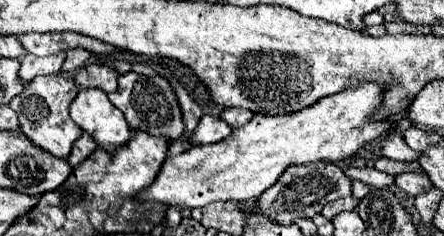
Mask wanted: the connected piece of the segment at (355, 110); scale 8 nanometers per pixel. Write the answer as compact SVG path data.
M360 83L360 87L352 89L352 91L342 91L330 97L320 99L316 105L302 109L294 115L276 115L276 117L266 117L266 115L254 115L246 125L238 127L232 131L232 135L228 135L226 139L212 143L212 145L194 145L188 147L186 151L182 151L180 155L168 157L164 161L164 165L160 167L154 183L150 187L146 187L146 191L140 191L134 199L138 201L156 201L168 207L180 207L180 209L196 209L196 207L204 207L208 203L214 201L228 201L228 199L236 199L236 201L244 201L244 199L252 199L258 197L264 189L272 187L276 183L276 179L282 175L282 171L286 171L286 167L290 165L306 165L306 163L318 163L318 161L330 161L330 163L338 163L342 159L354 157L356 151L380 137L382 133L386 133L392 123L384 121L372 121L370 117L378 111L378 105L382 105L382 87L378 87L376 83Z

